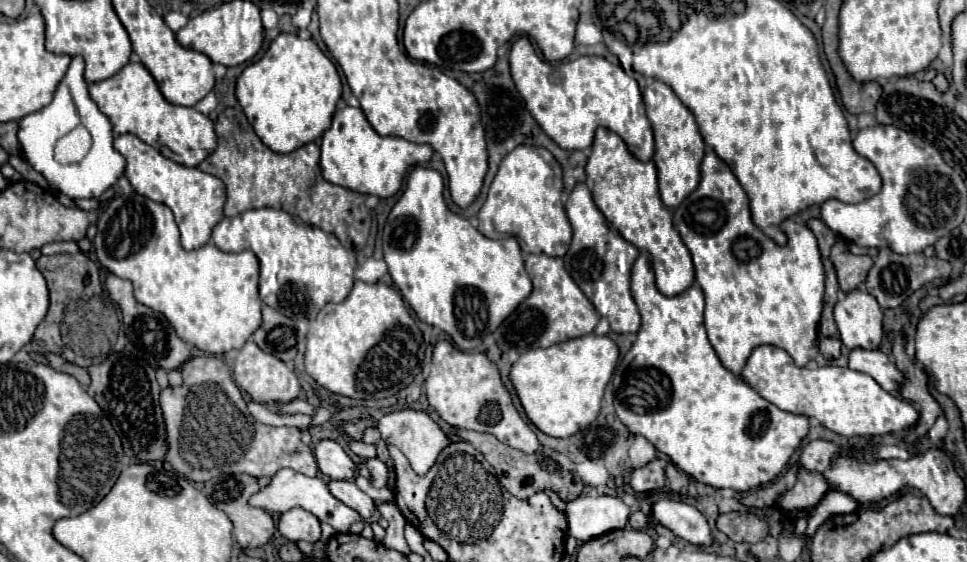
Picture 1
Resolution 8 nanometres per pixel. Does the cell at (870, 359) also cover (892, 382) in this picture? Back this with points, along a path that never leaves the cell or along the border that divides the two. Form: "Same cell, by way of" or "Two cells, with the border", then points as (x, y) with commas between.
Same cell, by way of (890, 383)

